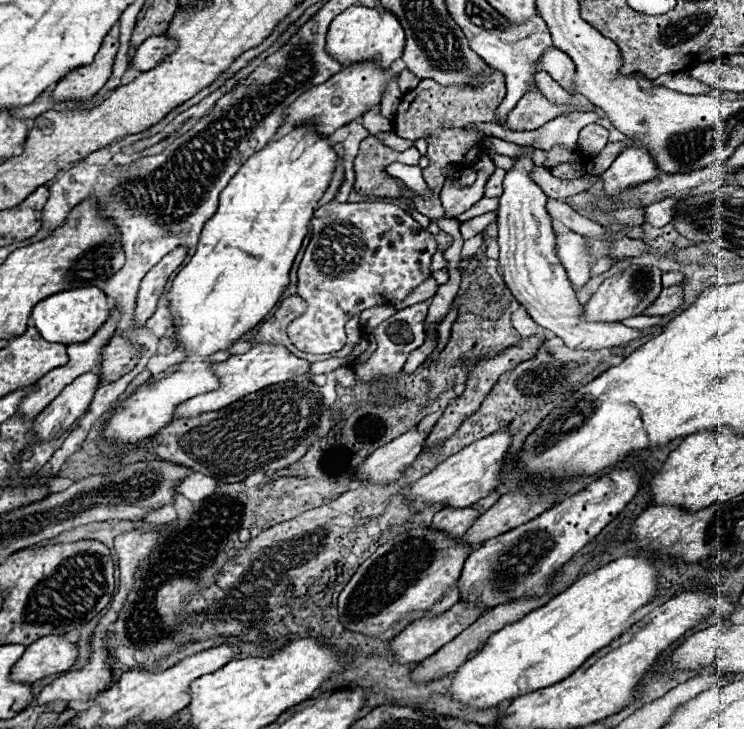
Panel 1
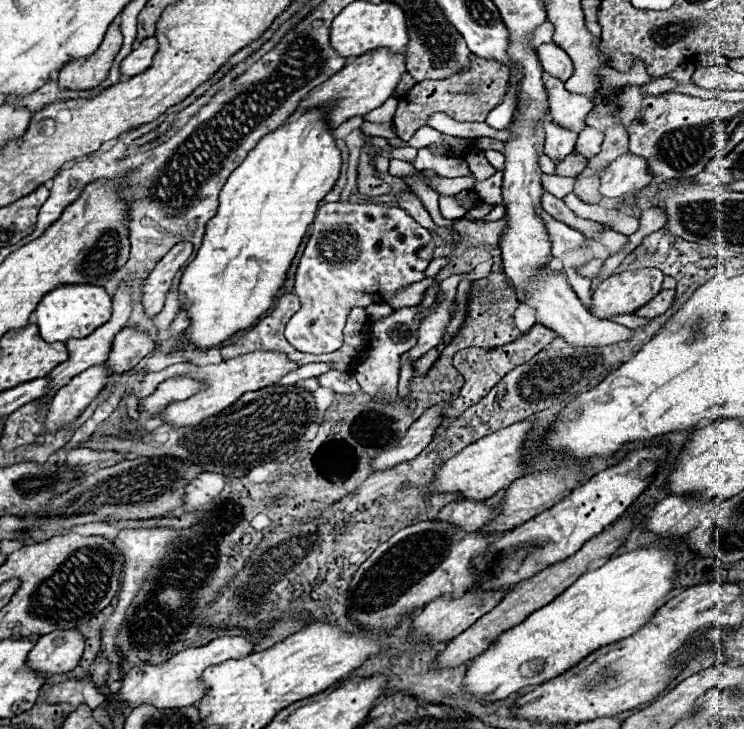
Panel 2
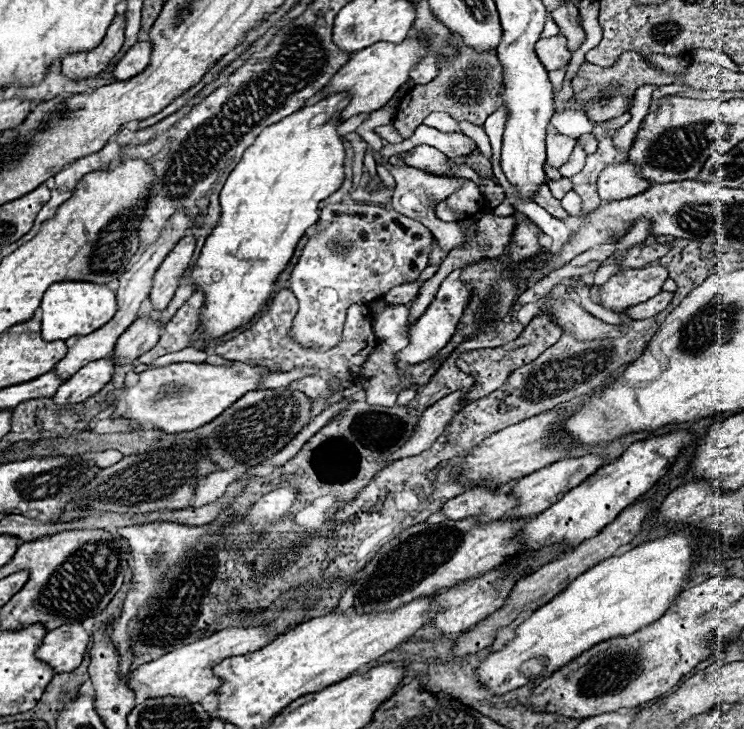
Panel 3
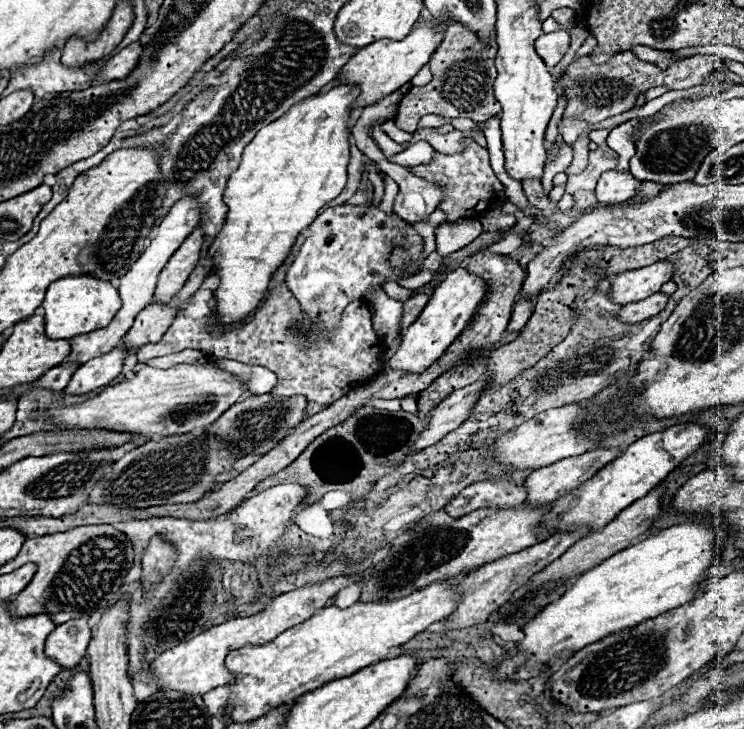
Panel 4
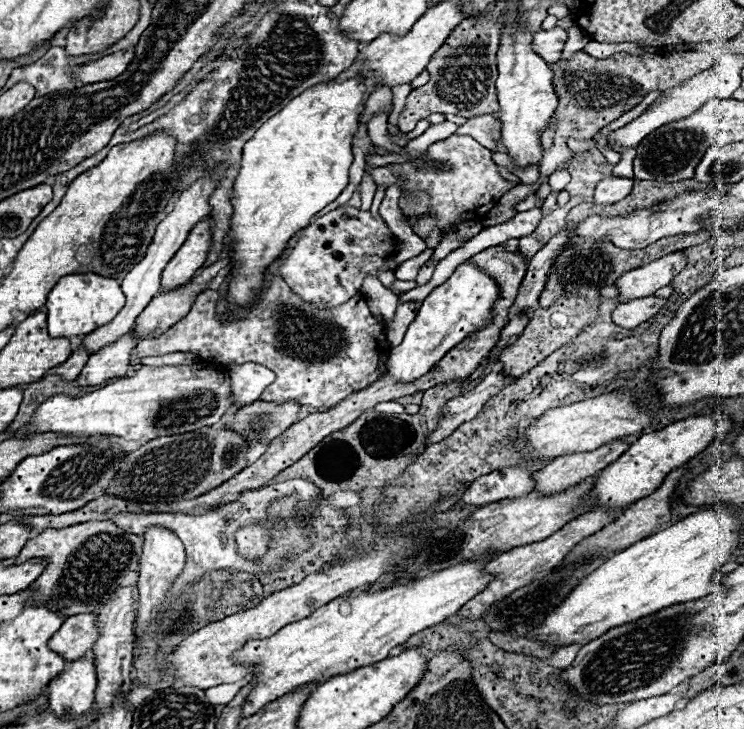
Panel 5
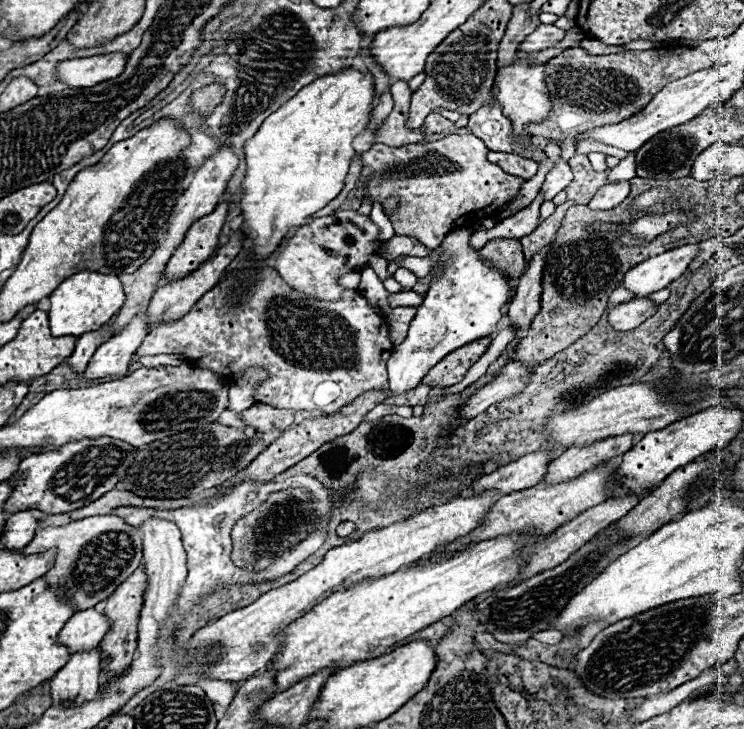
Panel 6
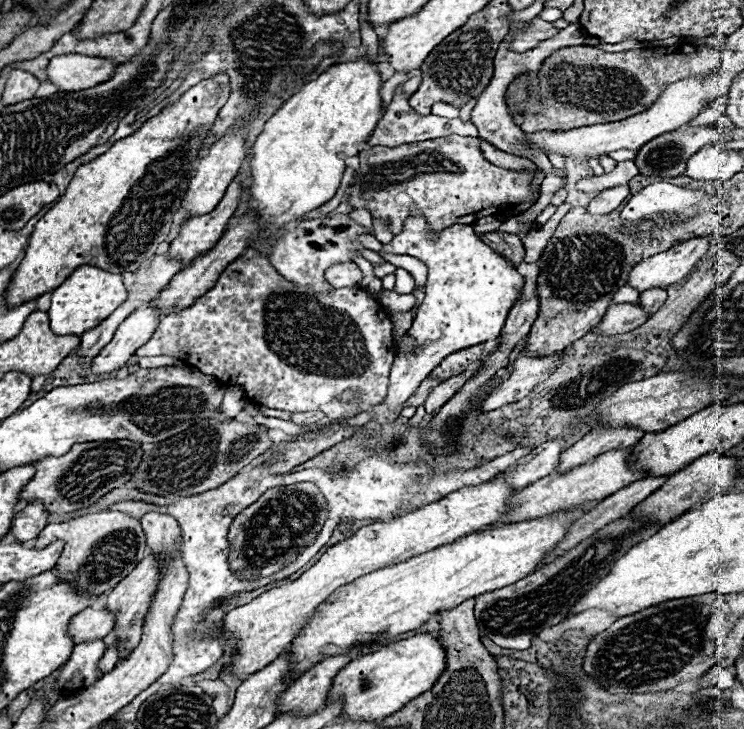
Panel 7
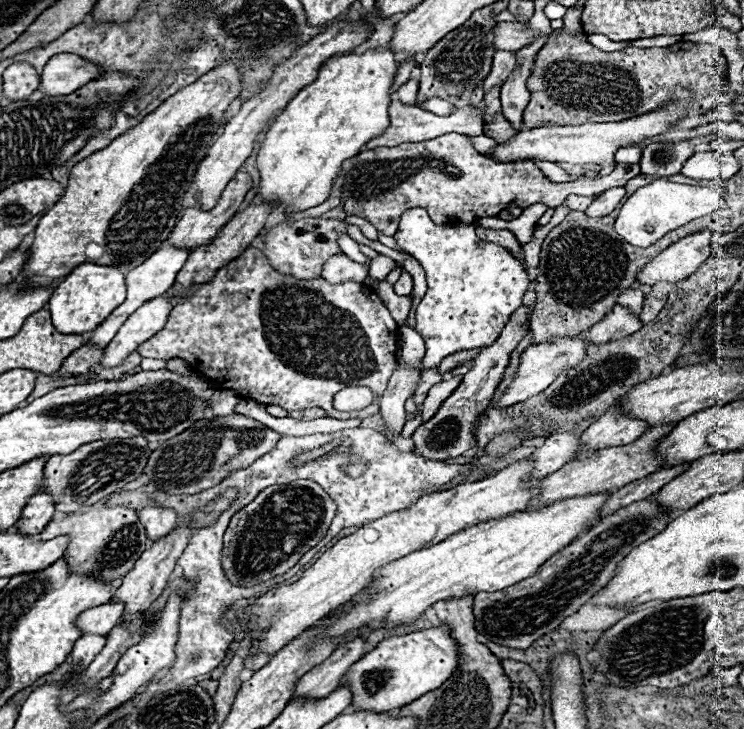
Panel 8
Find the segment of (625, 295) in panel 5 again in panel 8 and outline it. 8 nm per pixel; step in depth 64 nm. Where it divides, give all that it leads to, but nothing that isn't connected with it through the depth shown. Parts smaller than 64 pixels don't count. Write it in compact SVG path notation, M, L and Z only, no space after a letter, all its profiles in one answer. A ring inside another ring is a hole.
M700 230L662 250L638 272L640 286L652 286L656 282L678 282L694 274L710 256L710 238L710 230Z

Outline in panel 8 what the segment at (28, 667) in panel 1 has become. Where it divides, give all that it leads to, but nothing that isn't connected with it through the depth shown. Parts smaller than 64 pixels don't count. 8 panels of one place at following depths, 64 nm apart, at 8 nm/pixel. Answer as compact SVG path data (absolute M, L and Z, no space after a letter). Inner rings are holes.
M108 602L96 608L90 608L80 614L76 624L80 626L82 634L102 634L106 636L122 618L124 604L122 602Z

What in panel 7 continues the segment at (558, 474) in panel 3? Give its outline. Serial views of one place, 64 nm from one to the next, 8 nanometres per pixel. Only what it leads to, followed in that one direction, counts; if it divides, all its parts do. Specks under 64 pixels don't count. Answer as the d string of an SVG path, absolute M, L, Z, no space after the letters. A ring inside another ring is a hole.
M596 426L592 428L582 440L578 440L574 446L570 446L556 468L556 472L564 474L570 468L576 468L608 450L614 448L628 448L630 444L634 446L644 432L634 426L622 426L622 428L612 428L612 426Z

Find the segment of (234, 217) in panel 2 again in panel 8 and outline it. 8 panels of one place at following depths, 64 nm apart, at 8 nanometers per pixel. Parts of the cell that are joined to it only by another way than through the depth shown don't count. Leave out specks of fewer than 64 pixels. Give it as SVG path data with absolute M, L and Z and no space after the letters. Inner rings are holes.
M390 46L368 48L364 54L346 52L324 62L318 70L316 80L302 88L268 128L266 140L262 142L256 160L260 170L260 198L280 200L280 204L288 206L290 210L304 210L324 202L334 178L340 172L340 164L348 158L354 158L368 140L384 134L384 130L388 128L388 108L392 102L390 86L394 82L396 70L398 66Z

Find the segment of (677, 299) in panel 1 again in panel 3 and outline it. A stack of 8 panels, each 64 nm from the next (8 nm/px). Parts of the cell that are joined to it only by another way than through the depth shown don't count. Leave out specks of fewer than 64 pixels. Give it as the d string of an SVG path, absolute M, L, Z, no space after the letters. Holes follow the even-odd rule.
M660 292L646 302L640 302L636 306L626 308L624 314L630 316L632 320L642 320L642 318L648 318L648 316L656 316L658 312L662 312L670 304L670 300L672 300L672 292Z

